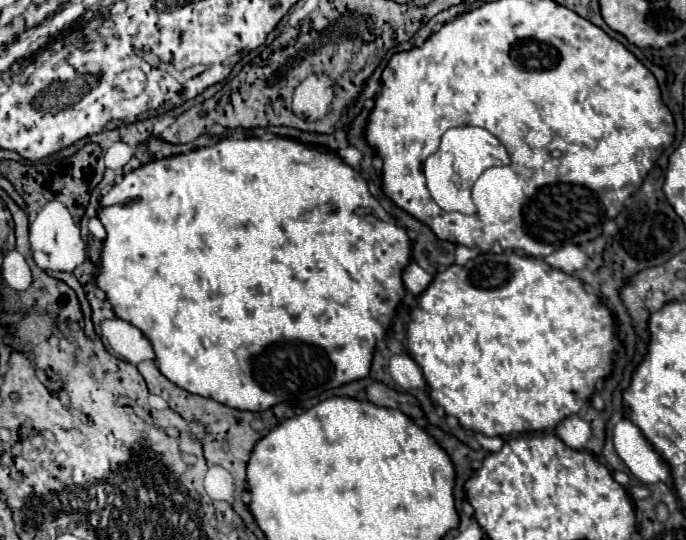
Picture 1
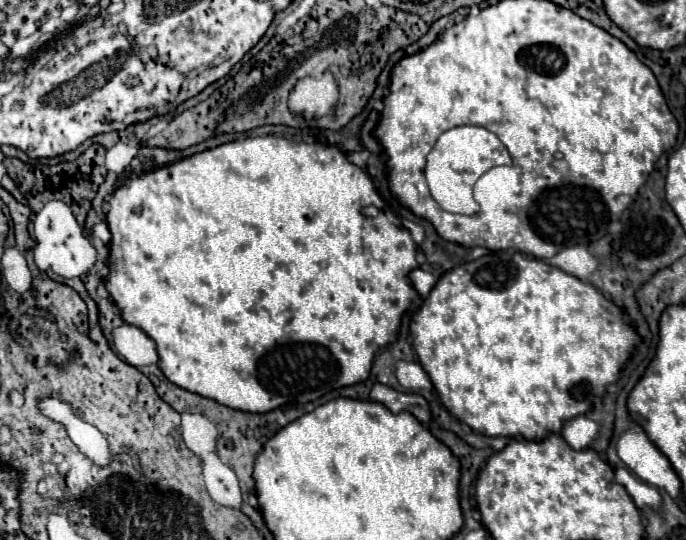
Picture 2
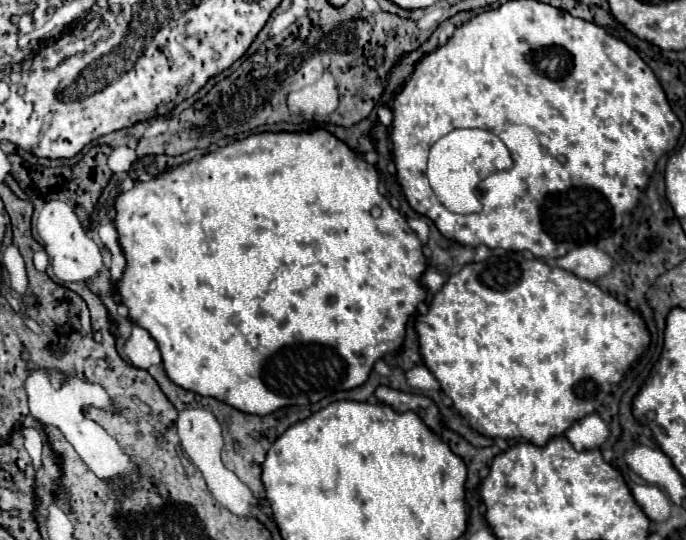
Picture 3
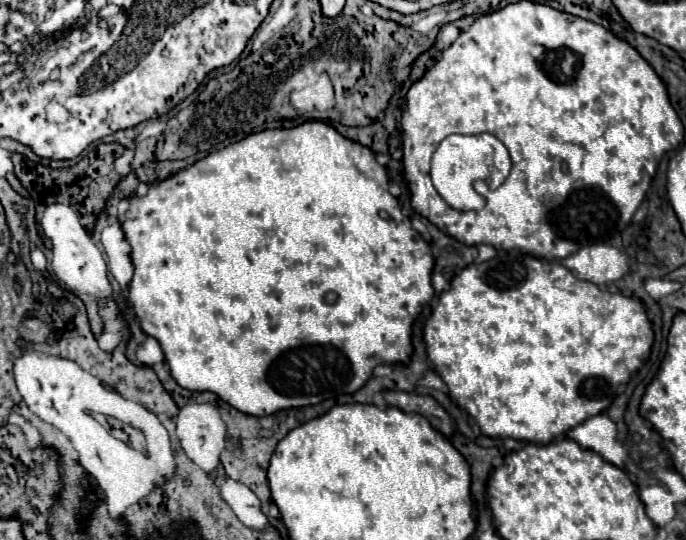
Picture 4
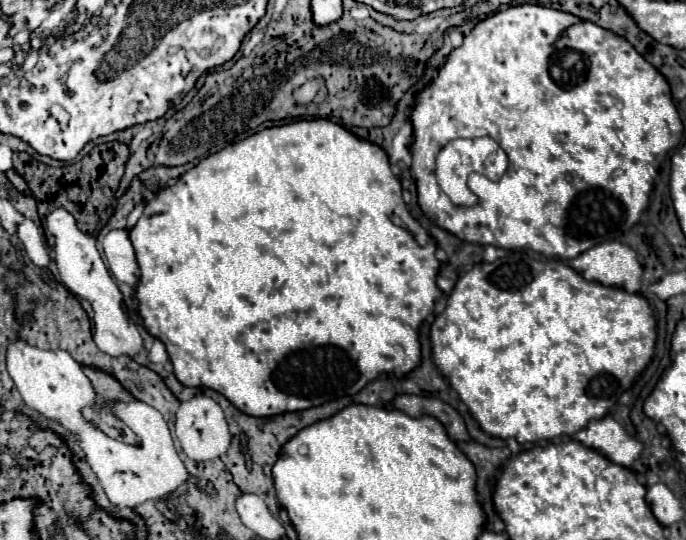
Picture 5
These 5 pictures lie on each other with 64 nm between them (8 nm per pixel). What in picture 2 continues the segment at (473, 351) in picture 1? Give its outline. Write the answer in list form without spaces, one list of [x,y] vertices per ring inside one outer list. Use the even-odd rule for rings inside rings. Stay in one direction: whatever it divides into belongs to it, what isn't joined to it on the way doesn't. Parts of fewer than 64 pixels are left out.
[[[504,250],[504,252],[490,252],[478,260],[466,262],[458,268],[452,268],[450,272],[442,274],[440,280],[434,284],[432,292],[420,306],[420,310],[414,314],[410,324],[412,334],[412,348],[418,356],[420,366],[430,376],[440,402],[446,406],[448,412],[452,412],[460,422],[468,424],[472,430],[482,432],[486,436],[512,436],[512,438],[528,438],[528,440],[542,440],[546,434],[560,432],[562,424],[574,416],[580,416],[592,408],[592,402],[596,396],[604,396],[606,386],[610,382],[618,380],[620,368],[628,360],[632,348],[640,342],[634,328],[622,322],[622,310],[602,296],[592,284],[584,280],[576,280],[576,276],[568,276],[566,272],[560,272],[558,268],[552,268],[544,260],[528,258],[516,250]]]

